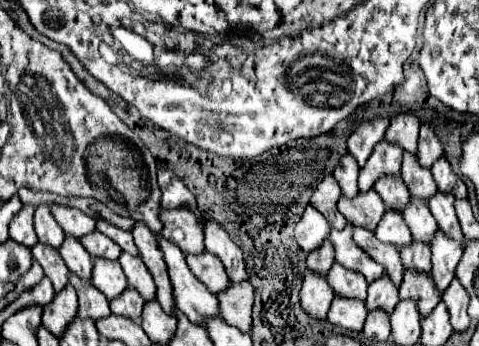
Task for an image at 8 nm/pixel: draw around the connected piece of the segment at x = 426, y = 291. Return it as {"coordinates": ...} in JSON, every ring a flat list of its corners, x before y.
{"coordinates":[[404,271,404,281,400,285,400,299,416,301,420,317,428,317,428,313,432,313,432,309,440,303,432,277,416,271]]}

